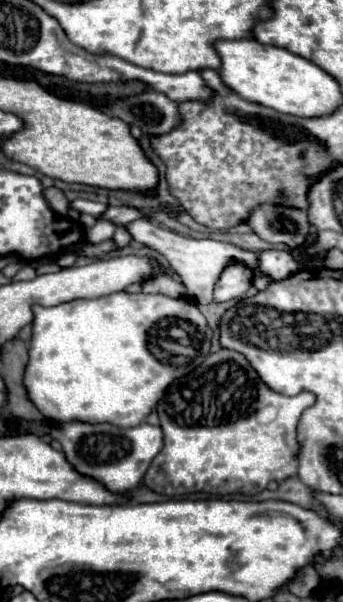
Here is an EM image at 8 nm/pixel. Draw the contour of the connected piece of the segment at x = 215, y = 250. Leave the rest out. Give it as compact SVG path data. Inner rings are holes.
M140 218L140 220L134 220L130 224L124 226L130 236L160 252L168 262L170 266L174 268L174 272L182 278L182 284L186 286L188 290L188 298L194 300L196 304L210 304L214 302L212 300L212 288L220 276L220 272L226 268L226 264L230 262L244 262L248 264L256 274L260 274L258 270L258 258L256 258L256 252L250 252L250 250L244 250L244 248L236 248L232 244L226 244L226 242L216 242L216 240L196 240L196 238L186 238L186 236L180 236L172 230L166 230L166 228L160 228L158 224L154 224L152 220L148 218Z

